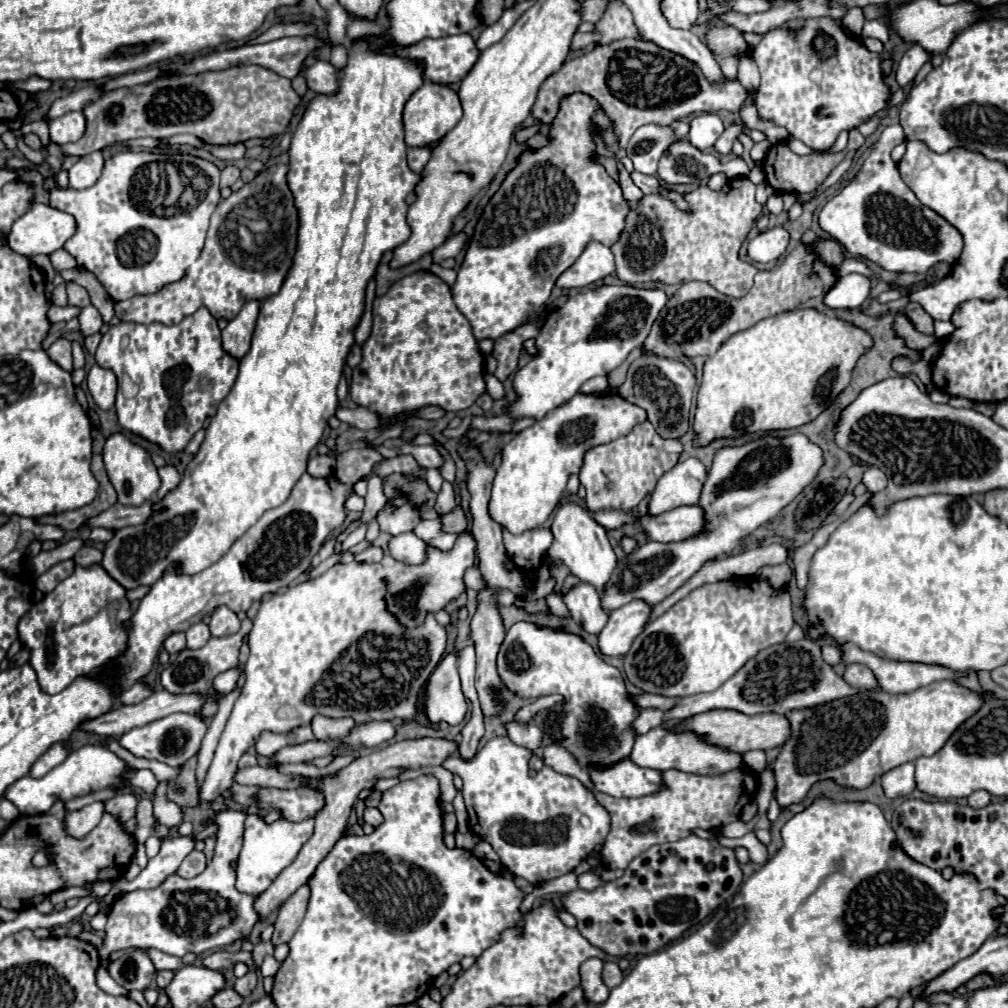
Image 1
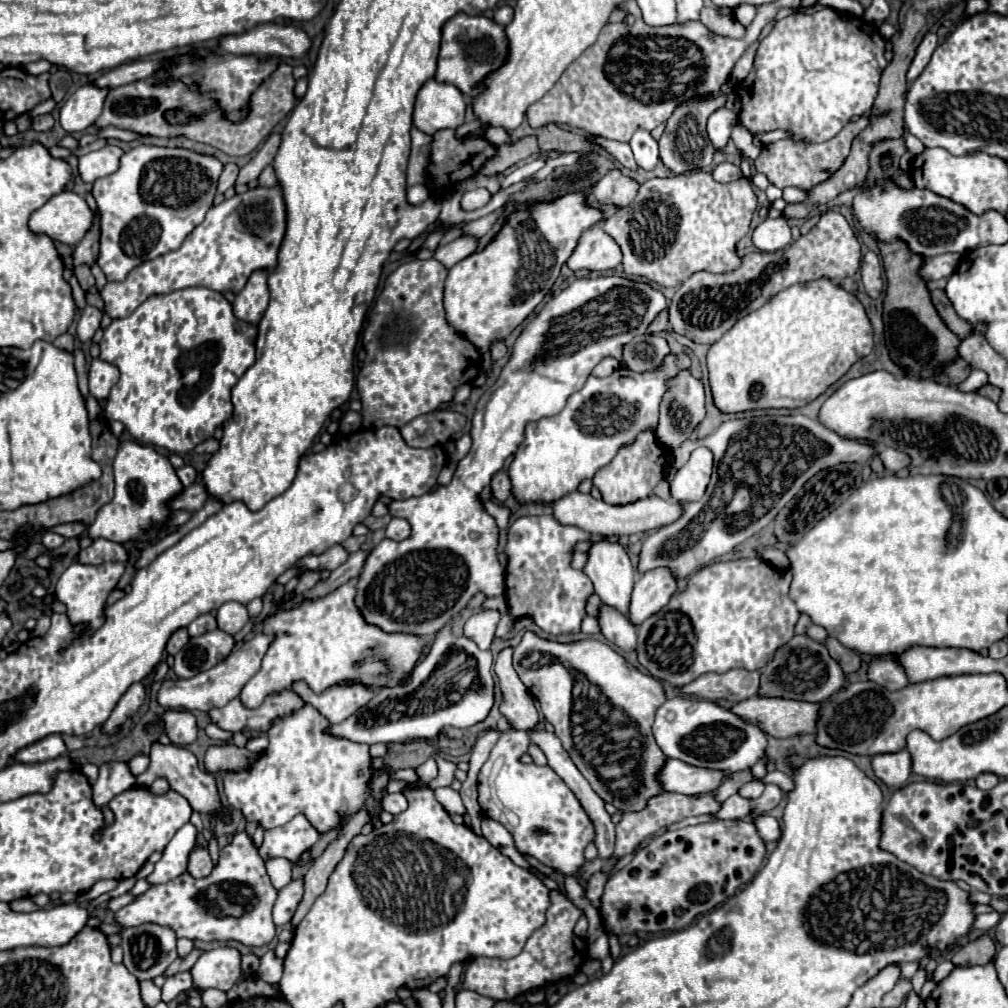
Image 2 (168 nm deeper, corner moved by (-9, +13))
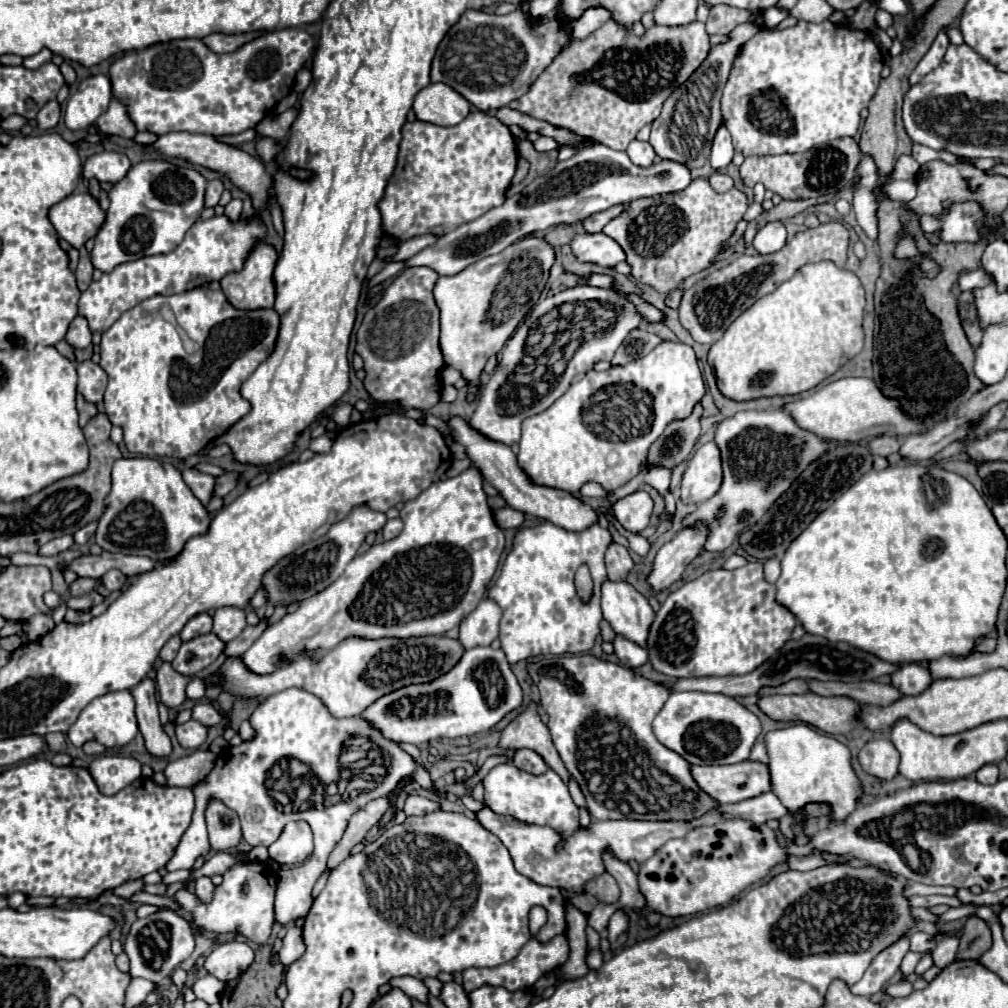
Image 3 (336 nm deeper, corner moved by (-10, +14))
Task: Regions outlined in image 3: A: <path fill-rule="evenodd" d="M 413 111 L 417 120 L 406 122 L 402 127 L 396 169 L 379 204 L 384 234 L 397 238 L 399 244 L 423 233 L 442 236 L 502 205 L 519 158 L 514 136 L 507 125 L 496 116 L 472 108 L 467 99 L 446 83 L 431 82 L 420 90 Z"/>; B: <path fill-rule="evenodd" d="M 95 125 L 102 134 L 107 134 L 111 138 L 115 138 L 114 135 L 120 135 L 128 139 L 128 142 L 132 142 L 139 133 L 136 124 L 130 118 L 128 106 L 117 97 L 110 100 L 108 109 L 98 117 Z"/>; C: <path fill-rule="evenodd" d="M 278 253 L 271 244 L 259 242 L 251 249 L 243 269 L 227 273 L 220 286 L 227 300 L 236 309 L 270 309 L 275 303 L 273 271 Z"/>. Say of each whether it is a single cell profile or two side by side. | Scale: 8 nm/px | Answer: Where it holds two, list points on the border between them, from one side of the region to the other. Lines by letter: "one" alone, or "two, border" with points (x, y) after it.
A: two, border (472, 108), (461, 121), (452, 126), (441, 126), (424, 120), (417, 120)
B: one
C: one

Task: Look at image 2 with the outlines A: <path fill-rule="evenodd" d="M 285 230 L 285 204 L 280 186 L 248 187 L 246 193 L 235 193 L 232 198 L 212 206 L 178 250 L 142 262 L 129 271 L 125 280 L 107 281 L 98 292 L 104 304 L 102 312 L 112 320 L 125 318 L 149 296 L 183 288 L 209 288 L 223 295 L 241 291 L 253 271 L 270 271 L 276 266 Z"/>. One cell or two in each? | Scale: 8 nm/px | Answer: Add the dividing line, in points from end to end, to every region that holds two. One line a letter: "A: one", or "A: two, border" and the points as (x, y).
A: one

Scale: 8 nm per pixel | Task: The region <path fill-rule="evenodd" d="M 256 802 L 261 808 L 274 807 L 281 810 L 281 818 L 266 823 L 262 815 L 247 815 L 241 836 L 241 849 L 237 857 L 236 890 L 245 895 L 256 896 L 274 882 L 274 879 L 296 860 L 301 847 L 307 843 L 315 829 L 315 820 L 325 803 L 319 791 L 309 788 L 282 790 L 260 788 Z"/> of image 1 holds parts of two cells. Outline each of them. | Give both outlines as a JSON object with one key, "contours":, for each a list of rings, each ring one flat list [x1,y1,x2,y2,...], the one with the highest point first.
{"contours":[[[260,788,256,802,261,808,278,808,281,810,281,818,296,822,308,817,316,818,325,803,319,791,309,788,296,790]],[[247,815,241,836,241,849,237,857,236,890,256,896,274,882,274,879,296,860,301,847,307,843,315,829,316,818,308,817,298,822,280,818,266,823,262,815]]]}

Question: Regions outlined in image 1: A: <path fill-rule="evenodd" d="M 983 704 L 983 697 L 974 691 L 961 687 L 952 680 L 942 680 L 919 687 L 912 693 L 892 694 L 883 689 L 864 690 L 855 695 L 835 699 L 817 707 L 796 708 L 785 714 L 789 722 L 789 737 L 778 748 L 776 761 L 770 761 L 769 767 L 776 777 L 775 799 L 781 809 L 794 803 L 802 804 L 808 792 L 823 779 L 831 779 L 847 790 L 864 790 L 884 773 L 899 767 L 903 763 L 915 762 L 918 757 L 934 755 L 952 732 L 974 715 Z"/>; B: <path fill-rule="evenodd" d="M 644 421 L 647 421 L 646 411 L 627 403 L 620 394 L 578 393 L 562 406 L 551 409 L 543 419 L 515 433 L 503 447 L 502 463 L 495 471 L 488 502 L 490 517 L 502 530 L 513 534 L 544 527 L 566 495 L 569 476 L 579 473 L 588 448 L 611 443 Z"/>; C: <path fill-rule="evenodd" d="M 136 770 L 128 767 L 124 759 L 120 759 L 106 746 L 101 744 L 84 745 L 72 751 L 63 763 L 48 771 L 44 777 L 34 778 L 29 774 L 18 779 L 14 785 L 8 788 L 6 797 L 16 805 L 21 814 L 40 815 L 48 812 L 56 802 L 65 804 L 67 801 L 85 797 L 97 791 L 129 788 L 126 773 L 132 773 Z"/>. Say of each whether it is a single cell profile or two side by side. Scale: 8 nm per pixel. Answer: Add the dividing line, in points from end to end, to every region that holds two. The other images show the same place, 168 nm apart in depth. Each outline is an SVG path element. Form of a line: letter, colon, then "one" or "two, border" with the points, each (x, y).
A: one
B: one
C: one

